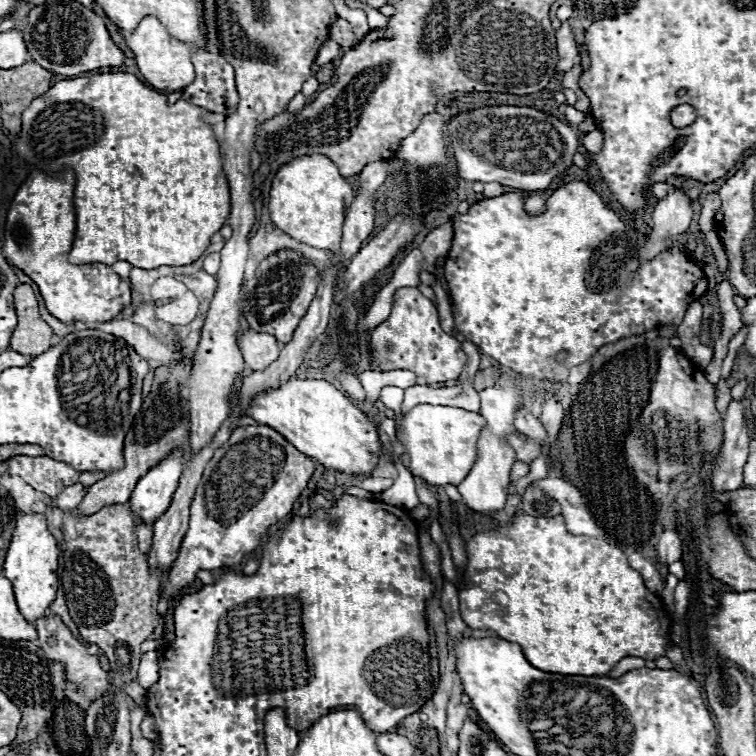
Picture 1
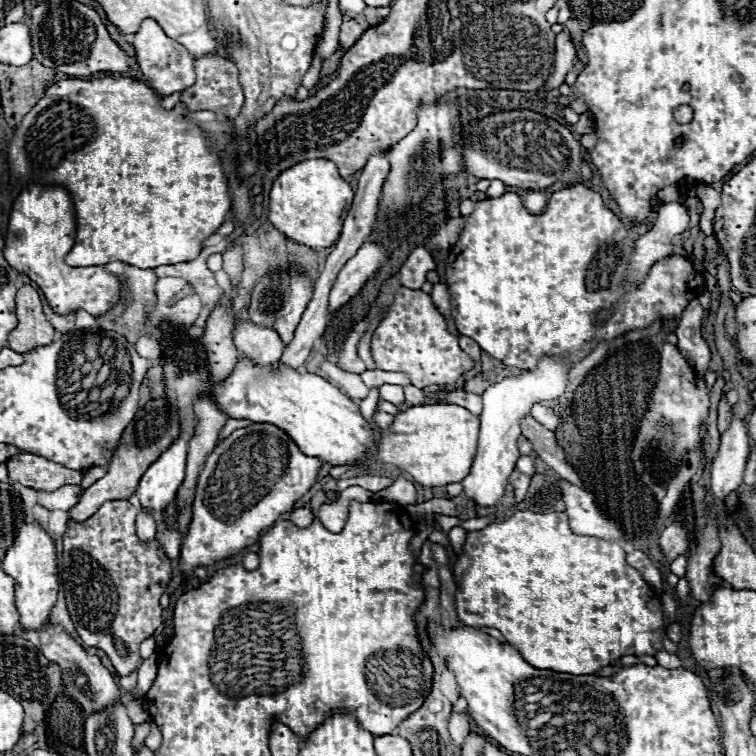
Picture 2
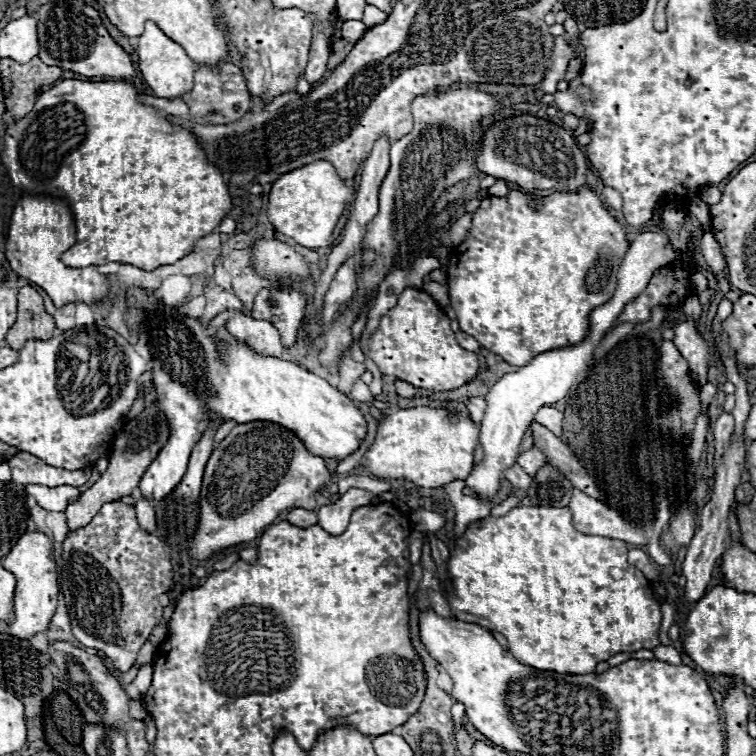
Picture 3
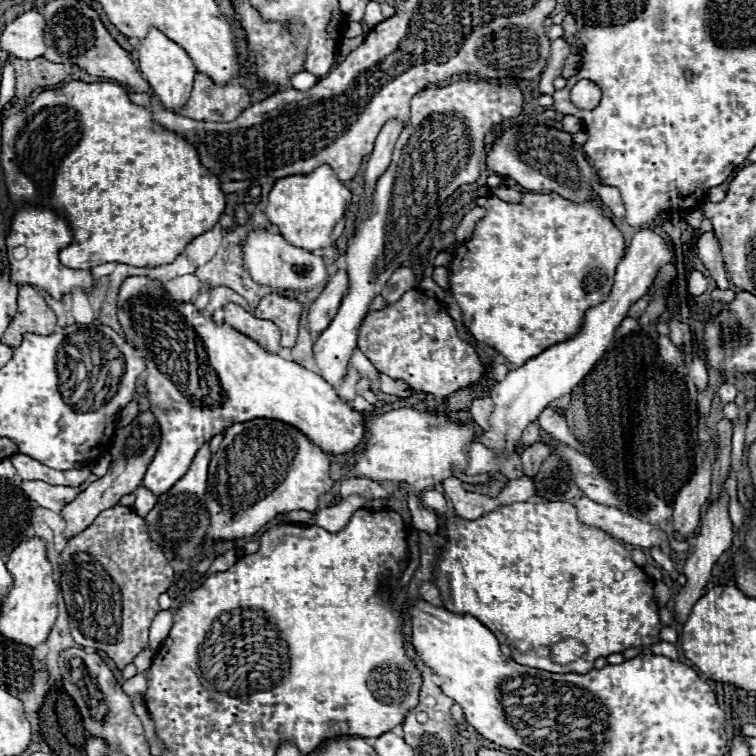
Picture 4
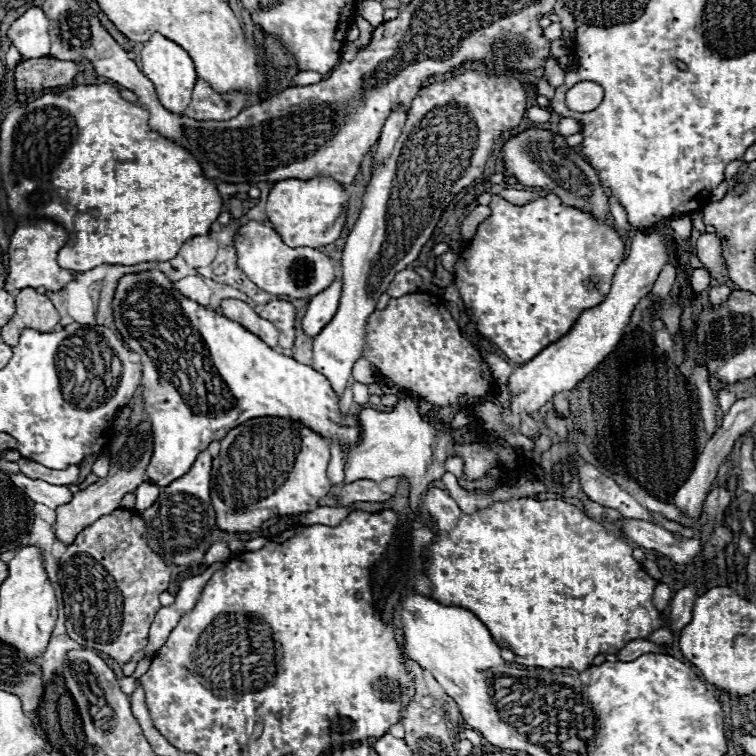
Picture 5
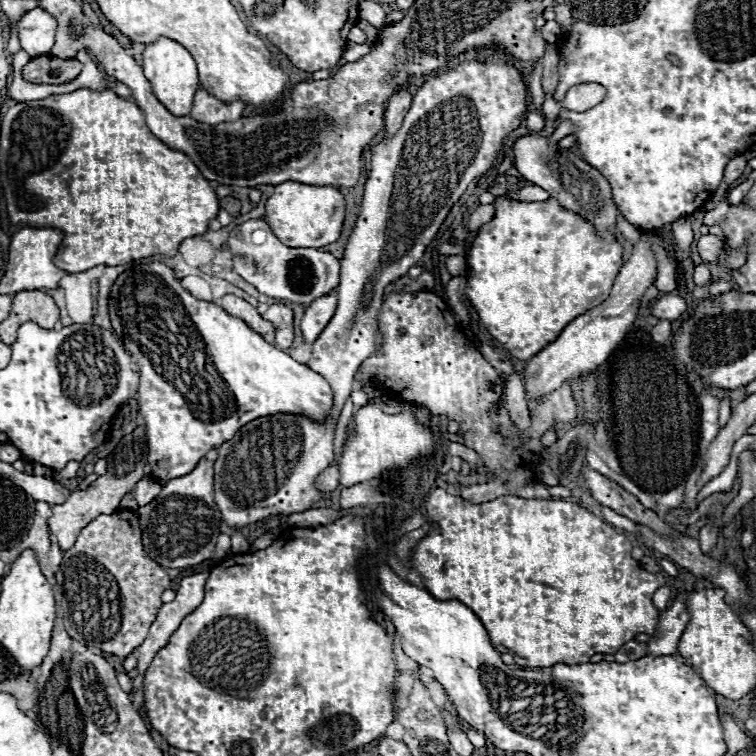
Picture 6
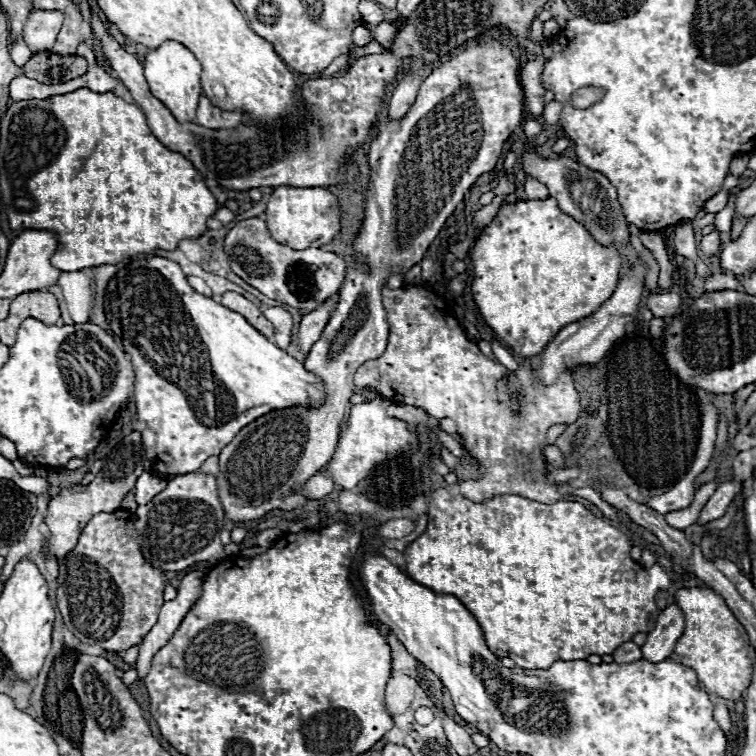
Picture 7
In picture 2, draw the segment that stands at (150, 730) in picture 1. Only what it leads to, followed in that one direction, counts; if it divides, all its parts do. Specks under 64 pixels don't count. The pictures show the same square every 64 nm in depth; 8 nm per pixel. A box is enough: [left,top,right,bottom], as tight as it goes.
[132,721,150,750]

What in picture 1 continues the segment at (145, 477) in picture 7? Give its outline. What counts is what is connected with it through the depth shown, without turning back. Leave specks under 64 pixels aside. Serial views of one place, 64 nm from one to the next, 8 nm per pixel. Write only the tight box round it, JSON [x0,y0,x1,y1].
[138,524,152,554]

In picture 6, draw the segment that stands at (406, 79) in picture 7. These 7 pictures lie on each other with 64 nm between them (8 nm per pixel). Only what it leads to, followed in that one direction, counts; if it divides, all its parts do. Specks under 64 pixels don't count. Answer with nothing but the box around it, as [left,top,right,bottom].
[384,90,414,140]

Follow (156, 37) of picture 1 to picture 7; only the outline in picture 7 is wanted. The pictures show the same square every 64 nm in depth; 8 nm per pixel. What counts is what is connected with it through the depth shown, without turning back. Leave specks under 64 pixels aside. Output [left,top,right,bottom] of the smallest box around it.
[144,40,202,122]

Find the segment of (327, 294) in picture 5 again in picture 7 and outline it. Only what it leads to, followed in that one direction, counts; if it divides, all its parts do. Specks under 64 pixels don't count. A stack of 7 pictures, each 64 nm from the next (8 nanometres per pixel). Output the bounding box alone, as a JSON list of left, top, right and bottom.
[298,298,334,352]

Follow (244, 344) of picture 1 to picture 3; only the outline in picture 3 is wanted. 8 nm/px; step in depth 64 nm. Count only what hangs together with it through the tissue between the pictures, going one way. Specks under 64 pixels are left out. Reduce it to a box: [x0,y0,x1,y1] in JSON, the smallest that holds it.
[226,312,284,358]

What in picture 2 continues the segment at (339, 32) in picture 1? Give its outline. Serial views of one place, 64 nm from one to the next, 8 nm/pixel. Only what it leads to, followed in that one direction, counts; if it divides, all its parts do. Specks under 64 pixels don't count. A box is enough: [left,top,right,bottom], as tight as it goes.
[338,20,362,48]

